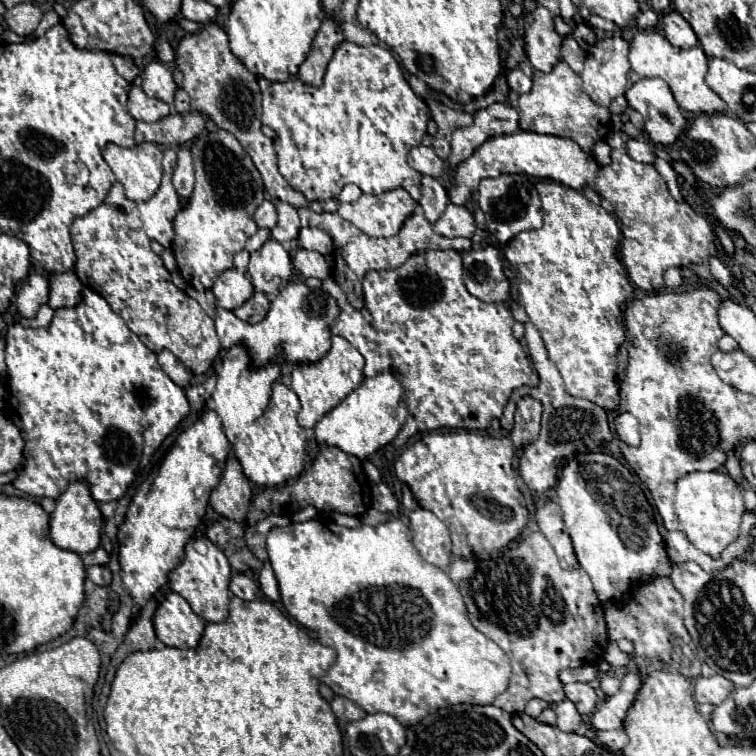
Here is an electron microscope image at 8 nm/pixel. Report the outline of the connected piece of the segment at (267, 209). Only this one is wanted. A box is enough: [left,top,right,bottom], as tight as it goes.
[254,200,276,228]

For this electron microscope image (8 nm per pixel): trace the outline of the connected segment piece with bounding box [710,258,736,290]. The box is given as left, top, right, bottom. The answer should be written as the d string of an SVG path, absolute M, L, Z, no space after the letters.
M712 258L710 260L710 272L712 272L712 276L724 286L724 288L734 288L736 286L736 280L734 280L734 276L732 276L732 272L718 260L718 258Z

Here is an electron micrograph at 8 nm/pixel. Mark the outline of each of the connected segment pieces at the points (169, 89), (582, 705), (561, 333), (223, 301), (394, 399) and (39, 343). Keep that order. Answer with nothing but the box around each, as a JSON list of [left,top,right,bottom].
[[142,62,176,104],[564,682,598,716],[504,182,634,410],[212,268,254,310],[314,372,408,460],[4,288,190,502]]

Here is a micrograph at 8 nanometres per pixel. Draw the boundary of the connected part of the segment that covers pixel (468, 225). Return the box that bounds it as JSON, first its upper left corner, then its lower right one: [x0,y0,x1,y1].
[432,204,476,238]

